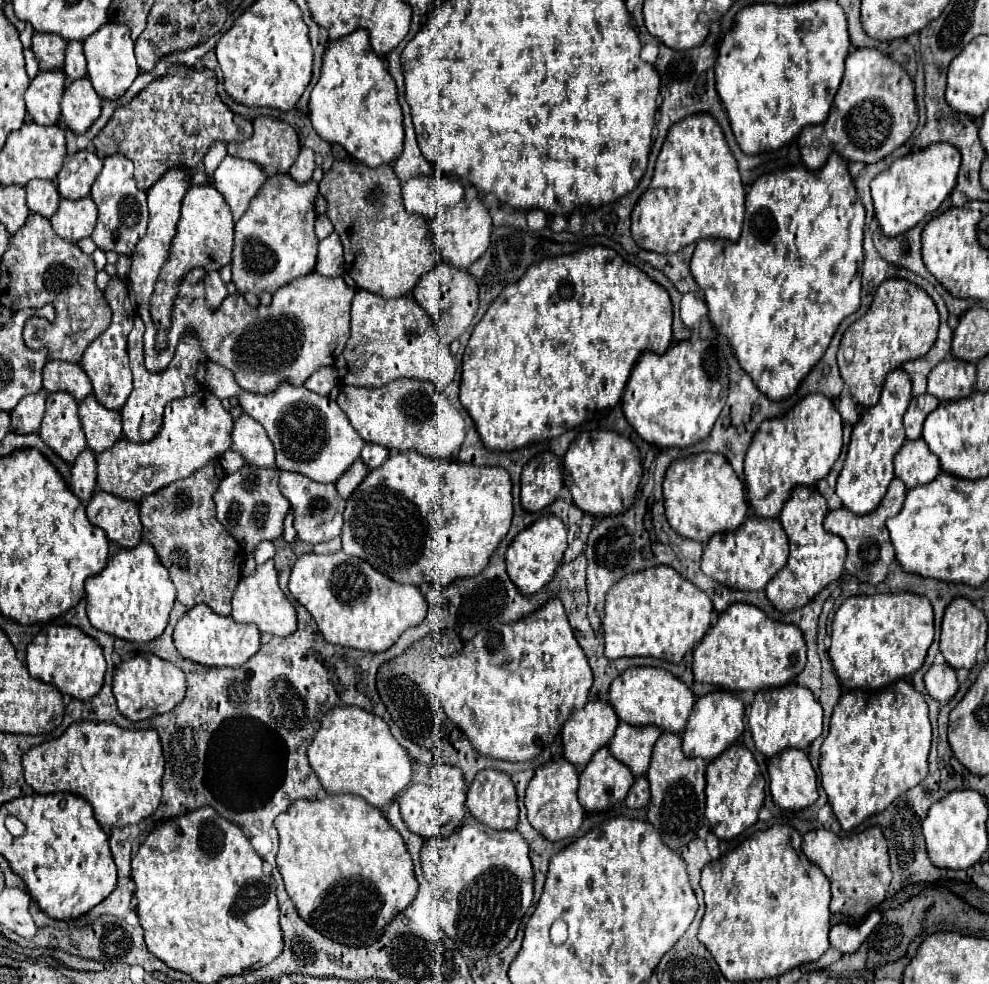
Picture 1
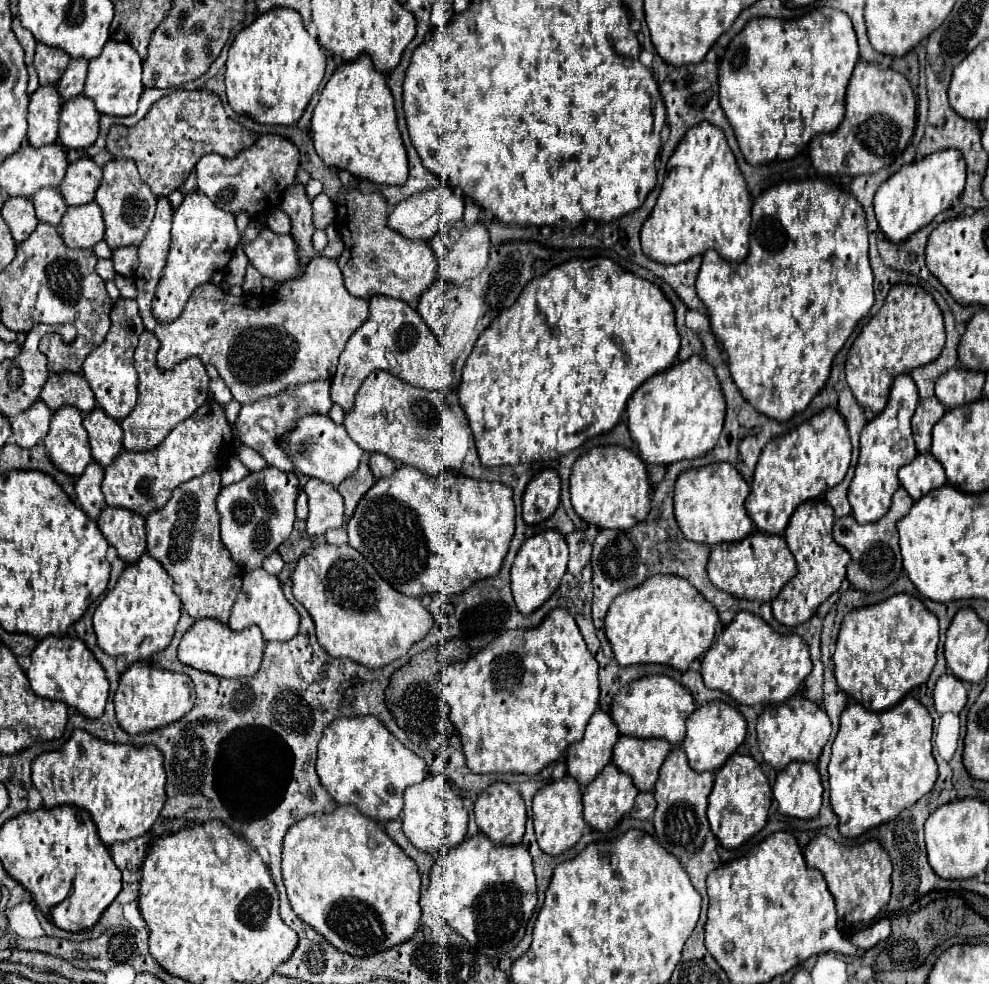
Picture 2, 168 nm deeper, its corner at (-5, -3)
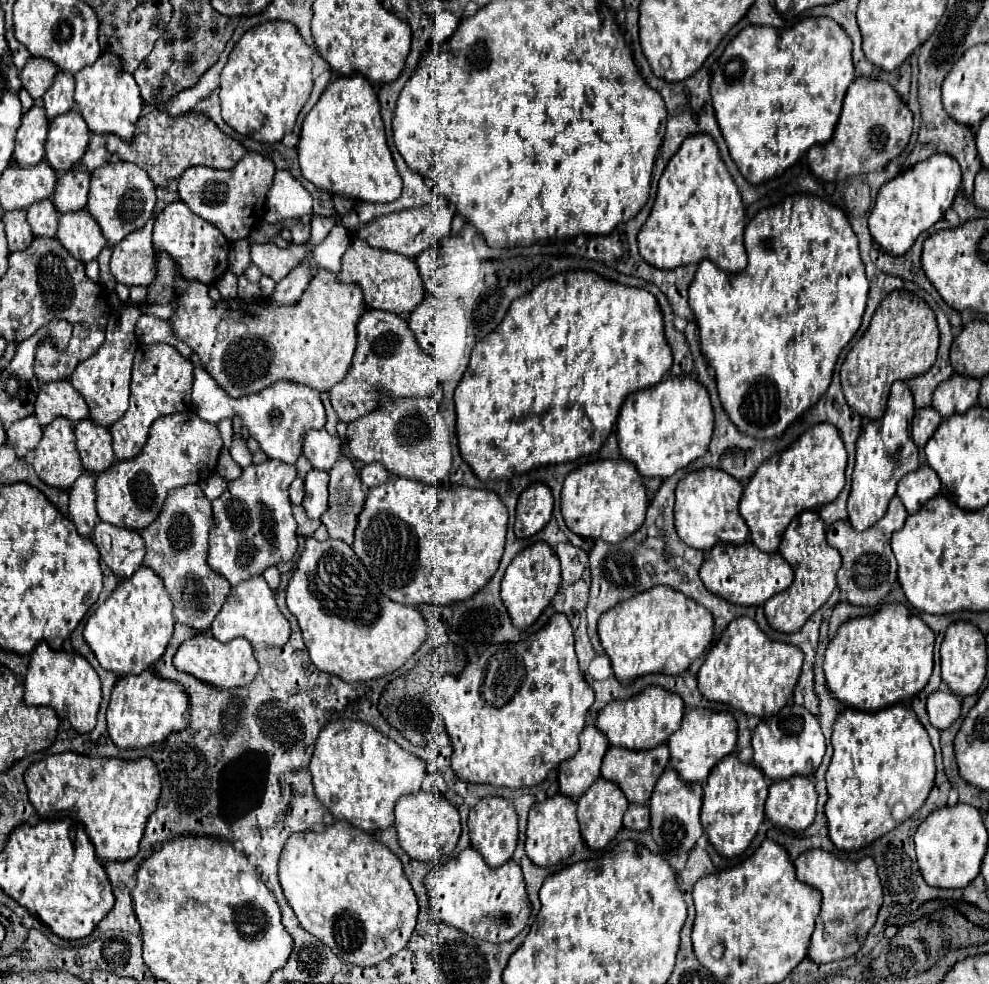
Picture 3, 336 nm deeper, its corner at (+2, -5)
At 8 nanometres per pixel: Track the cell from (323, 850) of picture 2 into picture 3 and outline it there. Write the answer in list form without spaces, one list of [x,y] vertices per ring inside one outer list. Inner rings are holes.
[[[337,820],[323,832],[293,834],[279,860],[279,880],[301,926],[315,934],[335,956],[345,962],[355,966],[379,964],[381,956],[393,956],[403,950],[413,934],[419,906],[399,858],[369,834],[349,828],[347,822]]]

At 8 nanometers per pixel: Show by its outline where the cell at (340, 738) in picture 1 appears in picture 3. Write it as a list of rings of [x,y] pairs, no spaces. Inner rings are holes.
[[[359,720],[329,722],[317,738],[309,768],[317,800],[337,820],[345,820],[367,834],[393,826],[395,802],[405,794],[421,790],[425,778],[425,762],[421,758]]]

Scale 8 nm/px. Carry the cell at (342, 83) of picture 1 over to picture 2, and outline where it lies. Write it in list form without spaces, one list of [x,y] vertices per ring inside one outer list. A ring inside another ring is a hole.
[[[368,54],[340,64],[326,82],[312,116],[312,140],[318,156],[354,176],[376,184],[404,184],[408,178],[408,158],[398,130],[394,98],[382,72],[378,72]]]

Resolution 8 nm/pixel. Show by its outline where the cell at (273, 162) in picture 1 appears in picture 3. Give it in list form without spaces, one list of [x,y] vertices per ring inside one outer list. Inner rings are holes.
[[[247,152],[231,170],[215,170],[205,166],[193,166],[185,170],[179,178],[179,198],[193,214],[211,222],[229,242],[235,242],[247,238],[249,232],[263,222],[267,210],[265,198],[273,184],[273,176],[275,166],[269,158],[257,152]]]

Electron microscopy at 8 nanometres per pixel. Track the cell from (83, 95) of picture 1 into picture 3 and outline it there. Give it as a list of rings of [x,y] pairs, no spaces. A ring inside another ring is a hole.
[[[71,110],[49,124],[45,160],[55,172],[67,172],[77,164],[89,144],[89,128],[79,112]]]

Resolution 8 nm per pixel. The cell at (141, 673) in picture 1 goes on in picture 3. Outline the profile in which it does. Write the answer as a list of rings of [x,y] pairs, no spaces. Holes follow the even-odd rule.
[[[155,672],[125,674],[111,692],[107,708],[107,734],[117,748],[145,748],[163,742],[171,732],[181,732],[189,726],[189,698],[179,682],[159,678]]]

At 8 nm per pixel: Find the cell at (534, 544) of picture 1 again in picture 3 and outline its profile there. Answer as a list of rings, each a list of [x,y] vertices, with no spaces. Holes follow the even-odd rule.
[[[537,542],[531,548],[525,548],[521,554],[517,554],[517,558],[513,558],[513,562],[507,566],[505,576],[501,580],[501,598],[511,616],[513,626],[515,628],[531,626],[553,600],[553,596],[559,590],[559,584],[561,584],[561,570],[557,554],[553,554],[553,548],[549,544]]]

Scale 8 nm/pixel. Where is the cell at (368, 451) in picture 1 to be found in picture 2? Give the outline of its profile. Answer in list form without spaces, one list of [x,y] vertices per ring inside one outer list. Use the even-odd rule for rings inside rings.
[[[370,454],[370,460],[368,460],[368,464],[370,464],[370,470],[372,470],[372,474],[376,476],[376,478],[384,478],[384,476],[392,476],[392,472],[396,470],[396,464],[388,458],[388,456],[384,456],[384,454]]]

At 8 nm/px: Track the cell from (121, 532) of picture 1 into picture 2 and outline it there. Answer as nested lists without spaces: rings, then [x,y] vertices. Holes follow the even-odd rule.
[[[104,506],[96,522],[108,544],[118,550],[118,556],[124,562],[134,564],[146,552],[144,516],[126,508]]]

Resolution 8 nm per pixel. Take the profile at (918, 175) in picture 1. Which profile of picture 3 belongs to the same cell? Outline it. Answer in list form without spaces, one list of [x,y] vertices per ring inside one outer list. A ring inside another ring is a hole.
[[[933,154],[915,164],[907,172],[881,186],[875,208],[869,214],[869,232],[873,240],[893,256],[903,256],[917,236],[943,218],[945,210],[953,204],[961,184],[959,162],[945,154]]]

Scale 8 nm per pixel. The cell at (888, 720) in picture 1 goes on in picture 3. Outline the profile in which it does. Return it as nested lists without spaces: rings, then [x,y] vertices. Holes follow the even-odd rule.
[[[903,704],[879,712],[847,708],[833,724],[831,744],[835,752],[827,770],[829,800],[825,818],[829,838],[839,850],[861,850],[911,818],[925,804],[935,782],[933,746],[911,708]],[[899,804],[903,806],[903,818],[893,816],[893,808]]]

